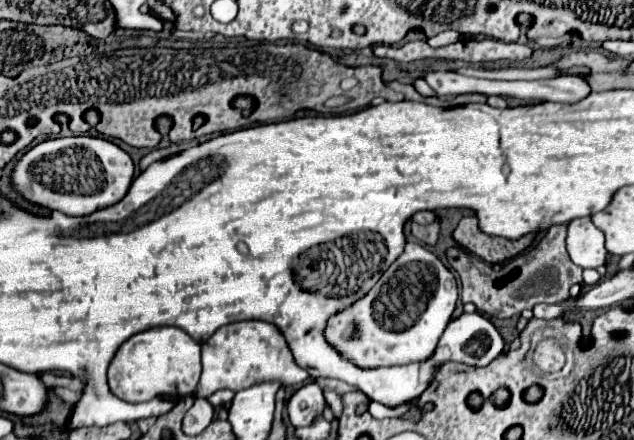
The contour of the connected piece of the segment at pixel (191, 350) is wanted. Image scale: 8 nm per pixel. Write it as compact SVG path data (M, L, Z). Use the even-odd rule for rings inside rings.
M154 327L152 331L144 331L134 335L120 347L114 355L108 369L108 385L110 391L128 401L142 403L154 397L184 397L196 391L202 375L202 347L190 335L176 327ZM176 393L176 395L166 395Z

